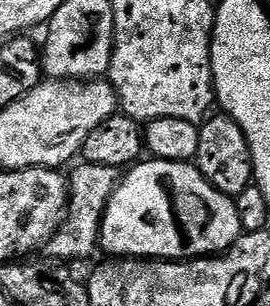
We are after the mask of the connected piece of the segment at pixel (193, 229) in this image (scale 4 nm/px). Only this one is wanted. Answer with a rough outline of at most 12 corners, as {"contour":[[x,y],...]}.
{"contour":[[147,158],[103,215],[115,258],[186,262],[242,232],[194,163]]}

